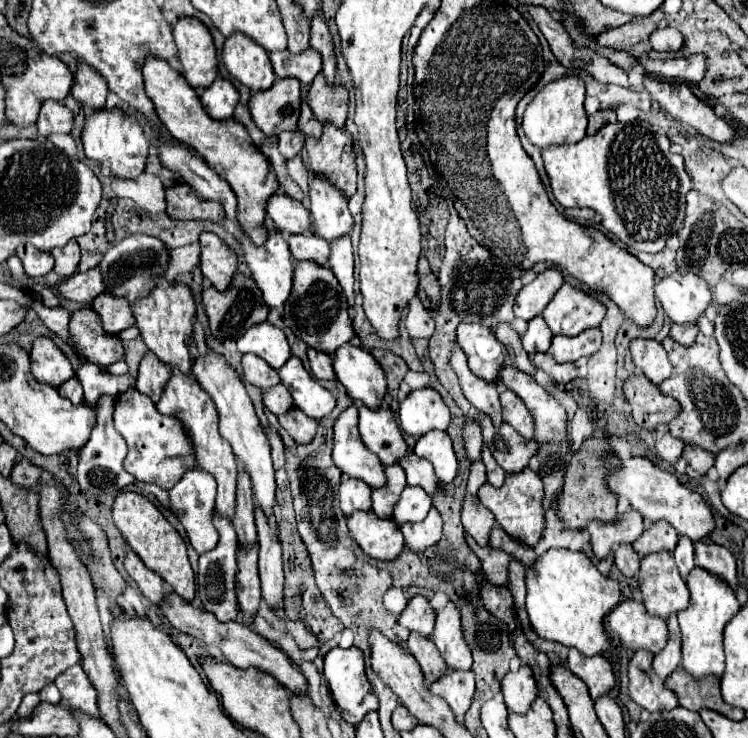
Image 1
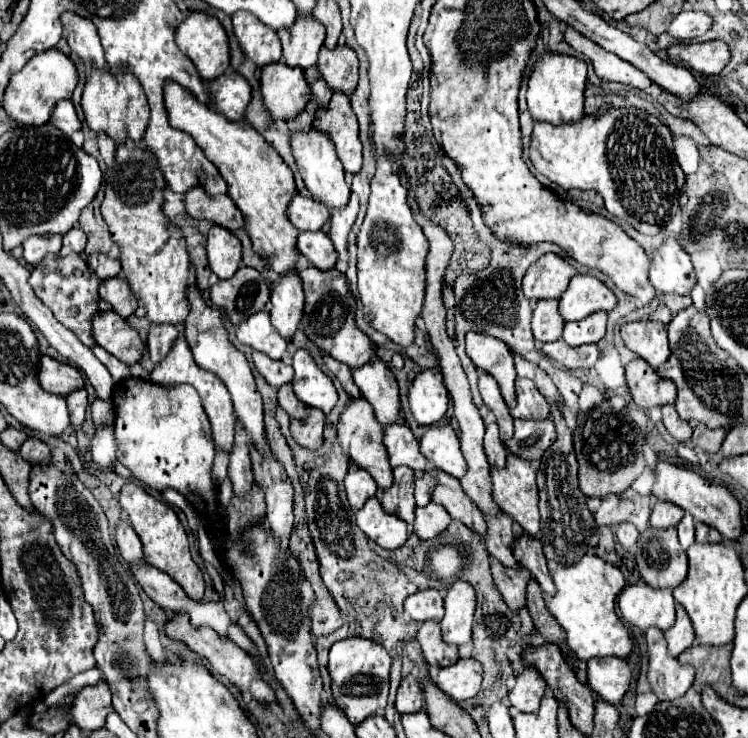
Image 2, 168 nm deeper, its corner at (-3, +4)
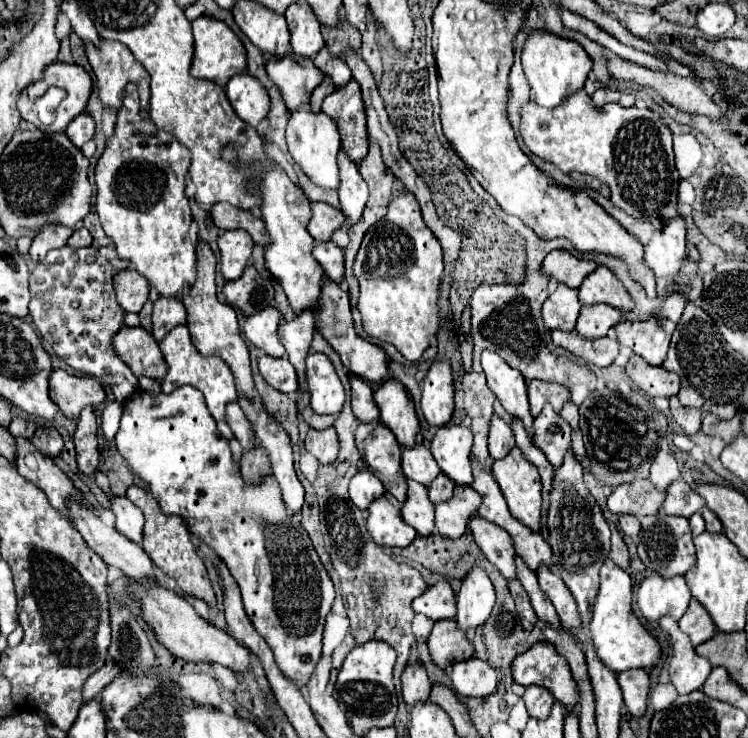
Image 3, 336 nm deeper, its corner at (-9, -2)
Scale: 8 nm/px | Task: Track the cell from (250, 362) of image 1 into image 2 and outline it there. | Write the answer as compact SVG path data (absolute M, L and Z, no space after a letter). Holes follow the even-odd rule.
M252 352L252 362L256 370L266 378L266 382L274 388L280 388L282 384L290 384L294 378L294 370L284 364L282 360L272 360L262 352Z

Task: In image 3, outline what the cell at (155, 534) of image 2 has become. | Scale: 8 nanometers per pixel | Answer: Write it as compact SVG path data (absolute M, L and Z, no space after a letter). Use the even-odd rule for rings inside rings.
M138 486L128 488L126 498L144 512L146 524L144 524L144 544L142 544L142 548L144 548L146 554L152 558L152 562L154 562L166 576L174 578L174 580L178 582L178 586L180 586L186 594L204 600L208 606L216 606L216 596L214 596L212 582L210 582L210 578L208 578L206 566L204 566L204 562L200 560L200 556L196 554L196 548L194 548L194 544L192 544L192 538L190 538L190 532L188 532L188 528L184 526L182 518L180 518L180 516L166 516L166 514L162 514L160 504L156 502L156 498L152 498L152 494L150 494L148 490L142 490L142 488L138 488Z

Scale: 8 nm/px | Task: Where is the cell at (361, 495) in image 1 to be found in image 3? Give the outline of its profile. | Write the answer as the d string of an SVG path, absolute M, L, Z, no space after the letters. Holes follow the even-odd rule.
M358 470L358 474L350 480L350 500L360 508L366 510L372 500L384 494L382 482L370 470Z

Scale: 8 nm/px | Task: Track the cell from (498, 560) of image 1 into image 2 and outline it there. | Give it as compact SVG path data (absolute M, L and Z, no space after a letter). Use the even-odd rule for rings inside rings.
M490 558L492 564L492 576L494 582L506 602L506 606L514 612L526 606L526 584L530 582L530 574L526 574L526 568L512 570L504 568L496 558Z

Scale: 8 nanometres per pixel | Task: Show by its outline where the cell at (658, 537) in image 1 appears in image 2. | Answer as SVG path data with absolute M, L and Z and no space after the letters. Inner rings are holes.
M656 500L652 516L650 516L650 524L656 528L668 528L668 526L676 526L684 516L684 510L672 502L666 500Z

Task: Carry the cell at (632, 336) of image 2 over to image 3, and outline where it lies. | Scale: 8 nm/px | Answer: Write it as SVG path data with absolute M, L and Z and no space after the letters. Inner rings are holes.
M652 316L646 322L620 322L616 334L622 346L632 348L632 352L642 356L648 364L662 366L674 328L674 322Z

